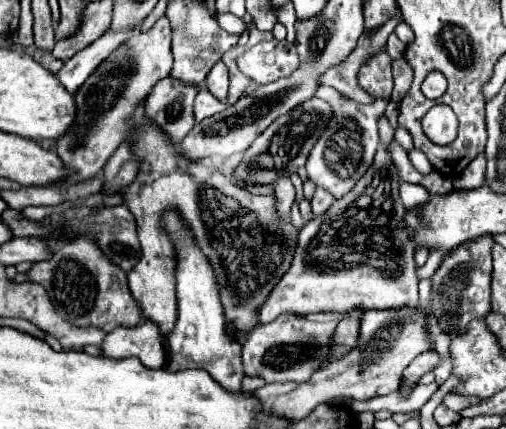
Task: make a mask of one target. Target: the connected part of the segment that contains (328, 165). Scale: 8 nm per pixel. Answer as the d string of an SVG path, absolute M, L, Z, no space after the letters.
M319 86L315 96L333 104L335 118L329 122L327 130L321 134L321 138L317 140L315 148L307 158L307 178L315 182L315 186L329 190L335 198L341 198L353 190L357 180L361 180L361 176L373 164L373 156L379 148L377 120L385 110L385 102L375 100L375 104L367 104L367 106L357 102L345 102L341 100L339 92L331 86Z

